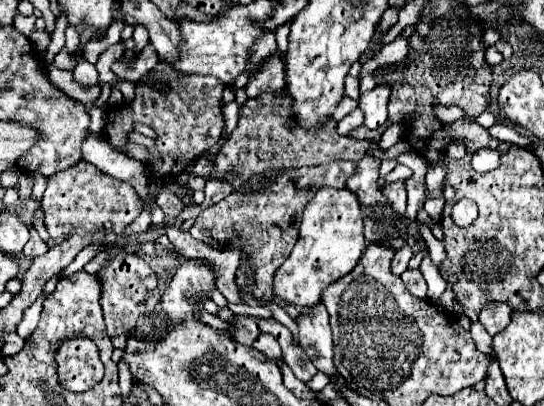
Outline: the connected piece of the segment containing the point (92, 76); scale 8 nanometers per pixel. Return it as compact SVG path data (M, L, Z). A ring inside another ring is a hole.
M81 58L72 71L76 82L84 85L98 84L98 72L93 64L90 64L85 58Z

